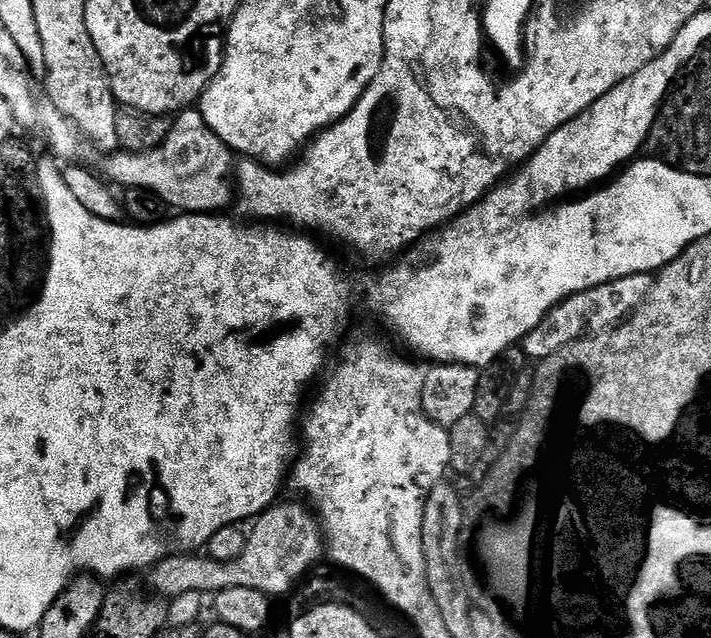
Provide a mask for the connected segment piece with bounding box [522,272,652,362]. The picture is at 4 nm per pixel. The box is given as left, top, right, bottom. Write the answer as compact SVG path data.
M639 272L630 274L626 278L618 278L614 282L606 282L602 286L594 286L566 298L554 306L544 318L522 341L524 355L529 361L539 362L547 358L554 350L560 350L575 340L581 340L583 336L604 332L607 328L613 328L621 321L627 320L632 311L646 298L646 294L652 285L649 273Z

